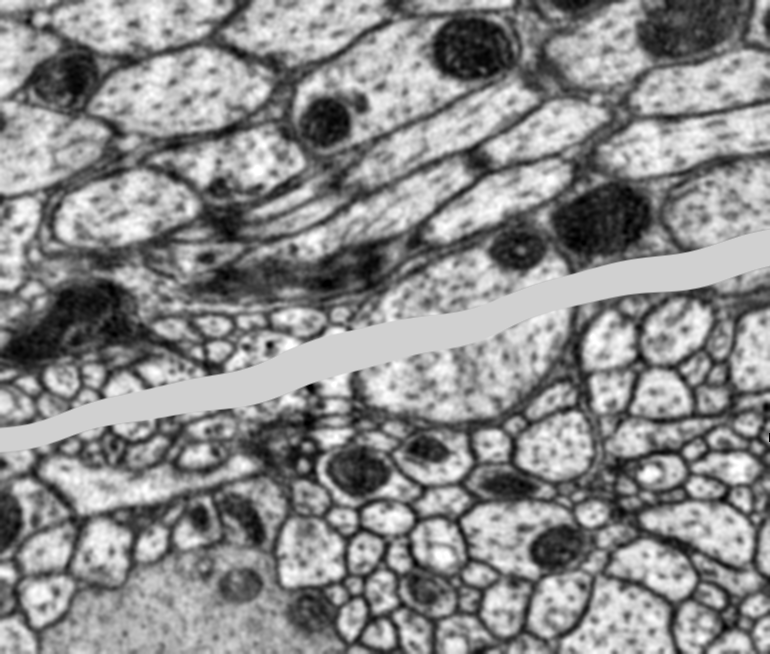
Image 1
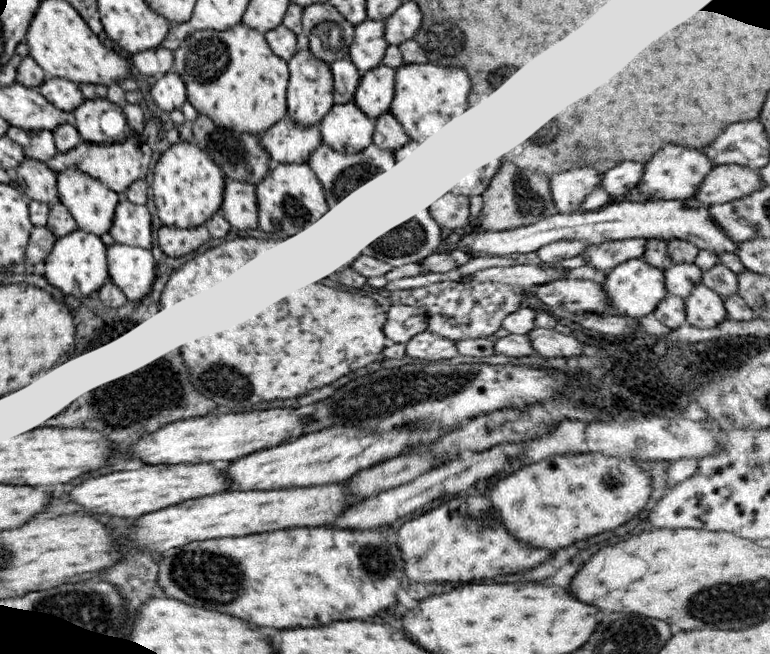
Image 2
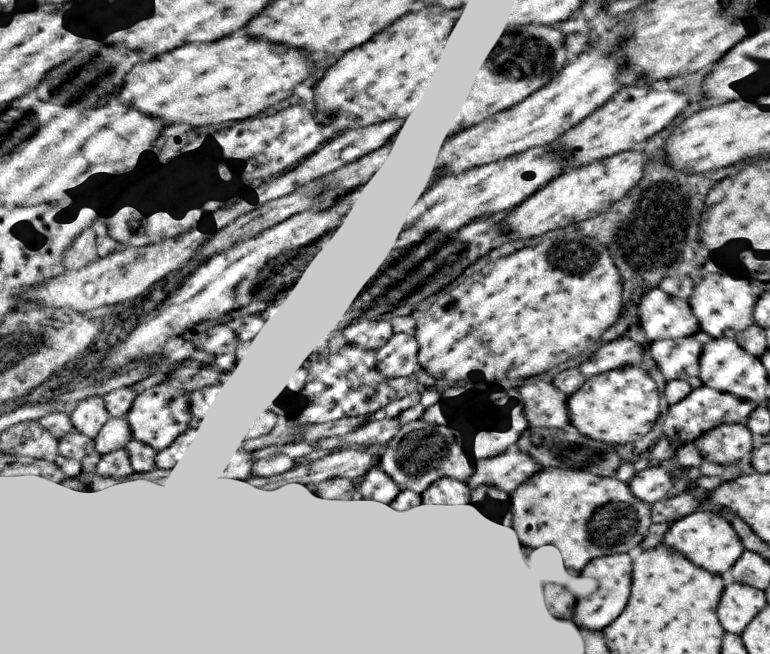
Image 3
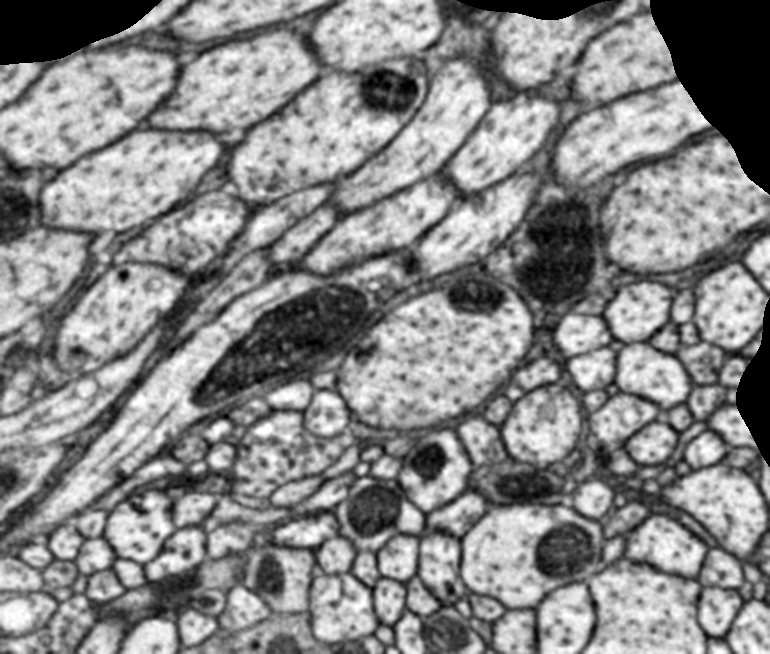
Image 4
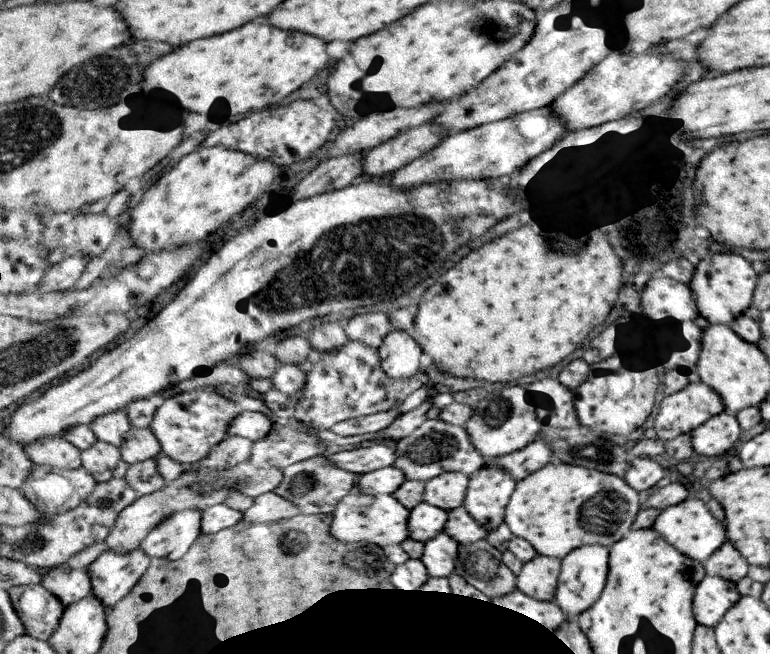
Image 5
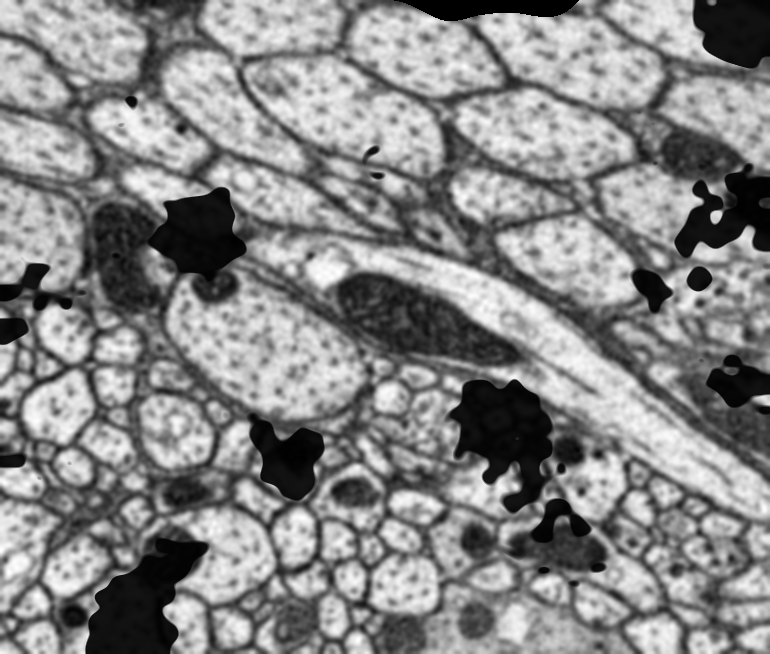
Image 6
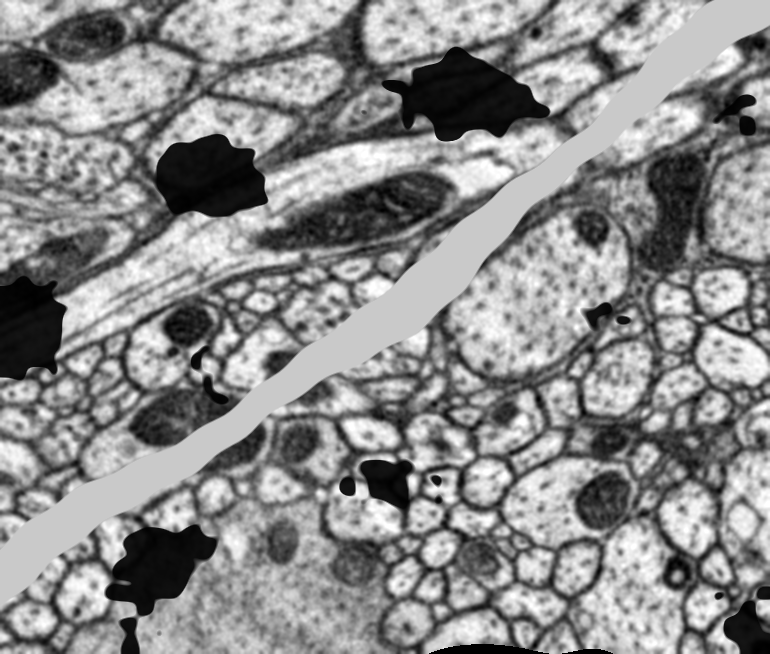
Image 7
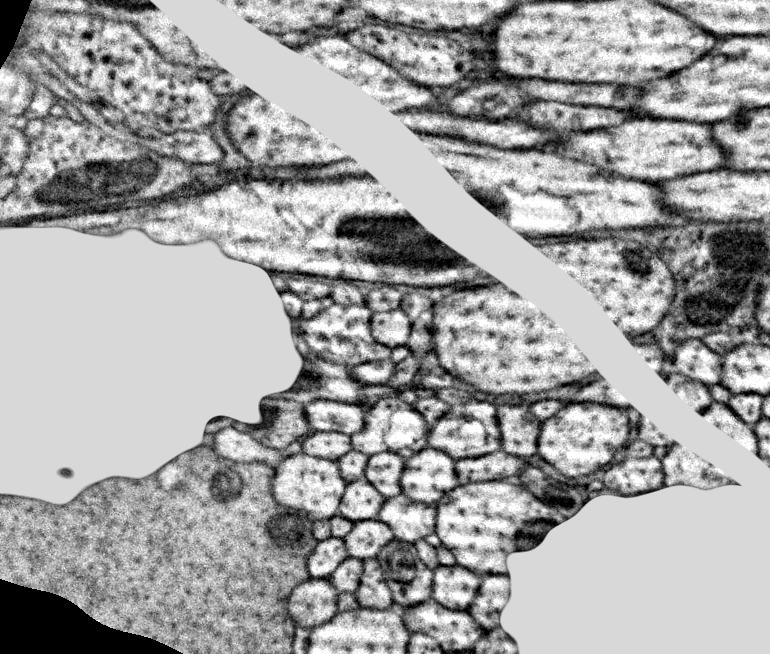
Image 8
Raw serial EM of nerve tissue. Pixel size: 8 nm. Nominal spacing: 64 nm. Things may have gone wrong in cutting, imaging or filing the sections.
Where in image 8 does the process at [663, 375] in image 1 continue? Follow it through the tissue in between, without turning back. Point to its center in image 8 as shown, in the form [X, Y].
[701, 474]

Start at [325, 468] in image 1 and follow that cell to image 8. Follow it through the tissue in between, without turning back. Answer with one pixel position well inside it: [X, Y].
[394, 426]

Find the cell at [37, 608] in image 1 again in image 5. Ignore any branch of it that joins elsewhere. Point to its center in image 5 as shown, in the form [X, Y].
[113, 578]

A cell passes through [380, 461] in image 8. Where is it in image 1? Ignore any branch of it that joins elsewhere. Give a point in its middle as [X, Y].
[388, 520]

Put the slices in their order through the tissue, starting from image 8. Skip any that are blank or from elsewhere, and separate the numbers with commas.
8, 7, 6, 5, 4, 3, 2, 1

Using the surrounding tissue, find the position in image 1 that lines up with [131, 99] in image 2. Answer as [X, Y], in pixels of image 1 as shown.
[634, 498]

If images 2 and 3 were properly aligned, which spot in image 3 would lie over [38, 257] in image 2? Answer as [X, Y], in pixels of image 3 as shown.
[762, 300]

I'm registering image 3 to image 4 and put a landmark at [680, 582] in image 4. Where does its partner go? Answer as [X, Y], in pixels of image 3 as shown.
[709, 574]

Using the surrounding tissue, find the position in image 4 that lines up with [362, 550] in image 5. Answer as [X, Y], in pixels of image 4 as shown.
[346, 647]

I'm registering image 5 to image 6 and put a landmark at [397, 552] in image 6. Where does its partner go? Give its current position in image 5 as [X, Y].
[383, 494]

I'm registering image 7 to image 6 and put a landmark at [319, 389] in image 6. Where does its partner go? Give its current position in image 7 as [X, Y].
[486, 346]

